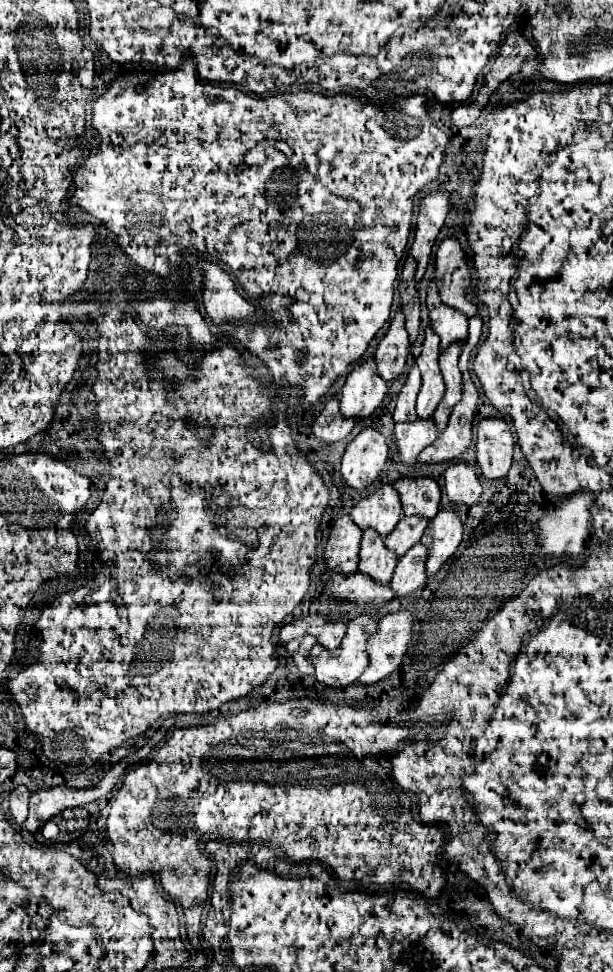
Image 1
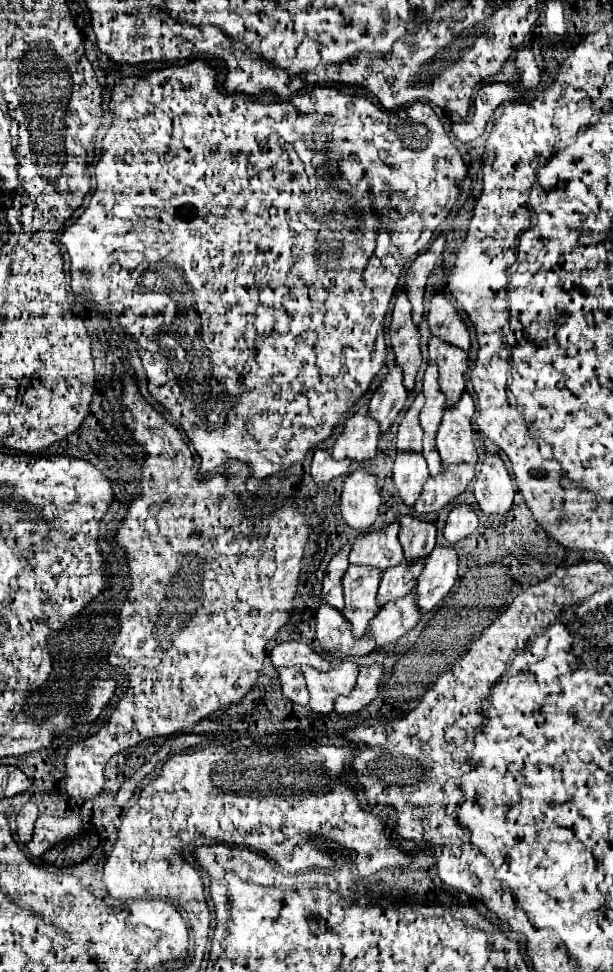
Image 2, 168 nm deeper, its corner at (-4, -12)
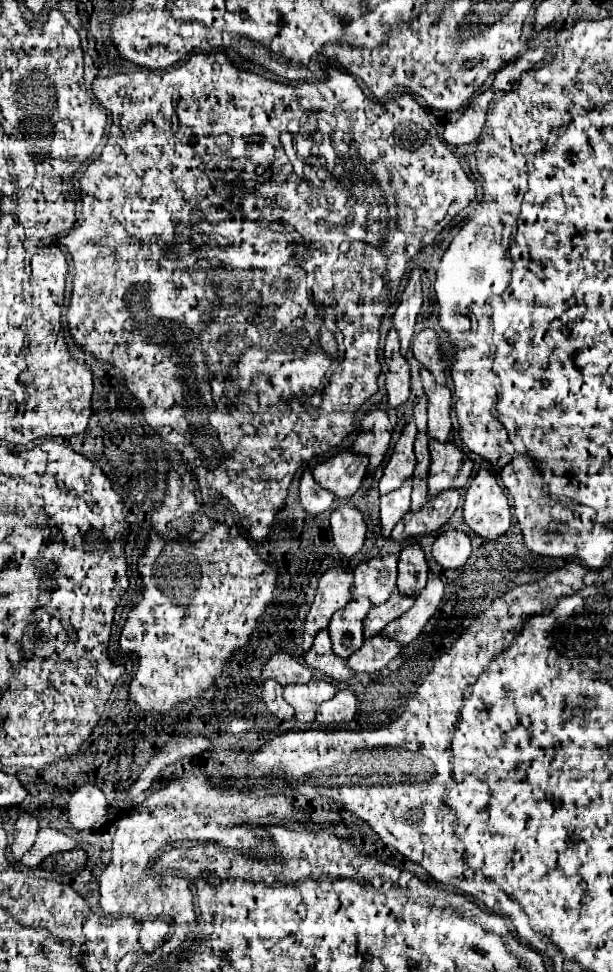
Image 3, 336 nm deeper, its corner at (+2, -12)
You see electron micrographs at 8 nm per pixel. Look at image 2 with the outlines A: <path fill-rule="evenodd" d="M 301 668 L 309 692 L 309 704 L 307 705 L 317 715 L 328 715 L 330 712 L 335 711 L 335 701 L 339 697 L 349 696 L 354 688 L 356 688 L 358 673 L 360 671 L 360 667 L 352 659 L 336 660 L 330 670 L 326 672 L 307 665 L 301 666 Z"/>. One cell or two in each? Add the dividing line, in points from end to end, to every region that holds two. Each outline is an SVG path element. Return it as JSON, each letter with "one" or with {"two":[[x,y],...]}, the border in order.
{"A":"one"}

